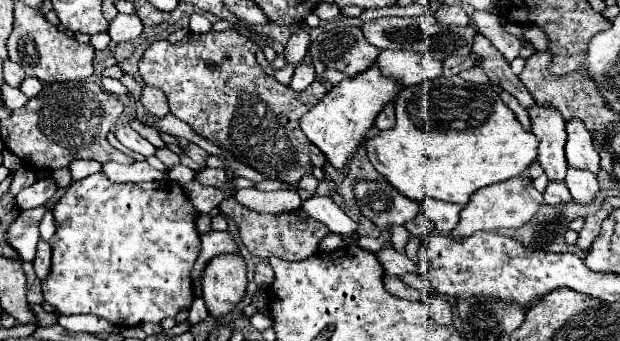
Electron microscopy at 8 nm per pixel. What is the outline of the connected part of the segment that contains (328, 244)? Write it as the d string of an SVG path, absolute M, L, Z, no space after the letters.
M327 234L319 245L319 250L321 252L333 252L341 246L345 246L345 242L343 242L343 238L339 236L339 234Z

